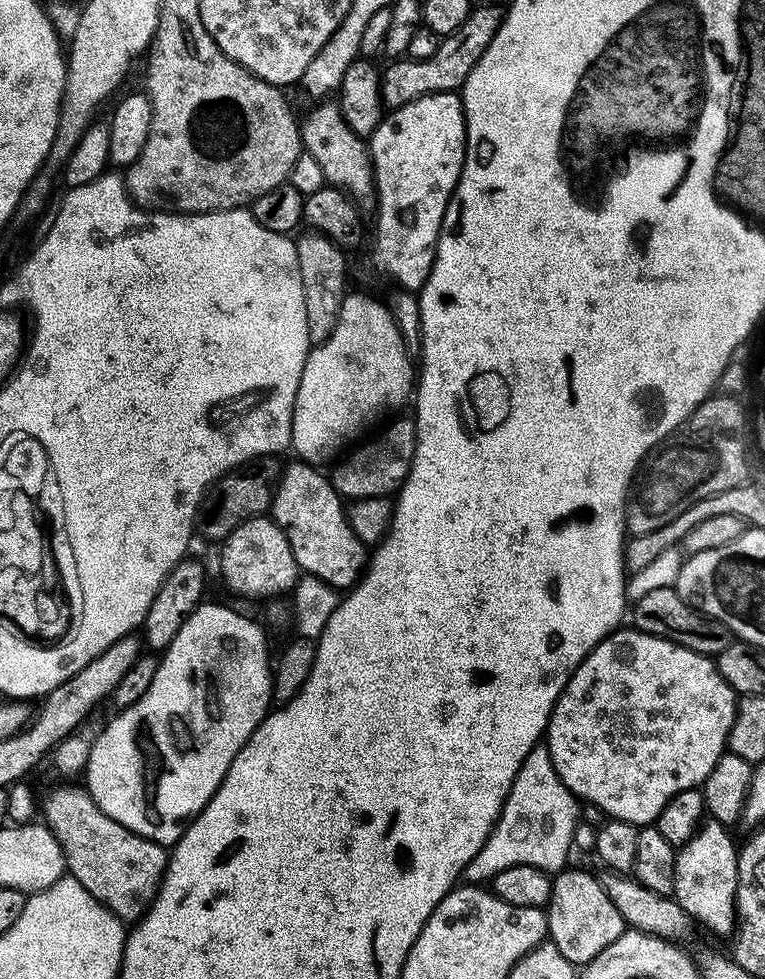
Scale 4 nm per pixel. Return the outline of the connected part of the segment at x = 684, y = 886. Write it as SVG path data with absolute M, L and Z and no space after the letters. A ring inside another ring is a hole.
M709 819L686 843L679 845L674 870L674 898L697 925L705 924L712 932L724 936L737 927L736 887L738 886L738 844L732 841L730 828Z

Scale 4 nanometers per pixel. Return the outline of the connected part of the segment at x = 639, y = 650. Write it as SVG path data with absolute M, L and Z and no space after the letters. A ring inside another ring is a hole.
M621 626L610 633L582 663L576 665L574 674L568 679L568 685L562 690L552 716L548 720L546 747L550 754L550 762L554 762L554 770L558 770L558 778L567 786L568 791L585 805L588 803L601 808L605 812L603 815L613 820L630 822L637 826L652 826L657 823L663 808L677 794L691 788L699 789L710 774L710 770L714 770L718 758L724 755L728 747L728 735L730 726L734 726L737 703L737 693L722 678L722 674L716 669L716 661L713 657L703 656L686 646L678 646L666 638L639 632L635 626Z

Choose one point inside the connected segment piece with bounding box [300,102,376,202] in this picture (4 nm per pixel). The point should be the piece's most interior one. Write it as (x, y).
(346, 163)

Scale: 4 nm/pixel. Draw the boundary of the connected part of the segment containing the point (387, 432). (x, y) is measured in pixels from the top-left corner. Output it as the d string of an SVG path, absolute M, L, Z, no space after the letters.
M408 418L408 420L396 420L393 424L387 424L383 425L385 428L381 436L374 437L369 444L361 443L356 446L361 448L353 447L339 461L341 464L330 472L332 485L341 497L353 501L365 500L371 496L391 497L399 493L416 453L416 422L415 419Z

